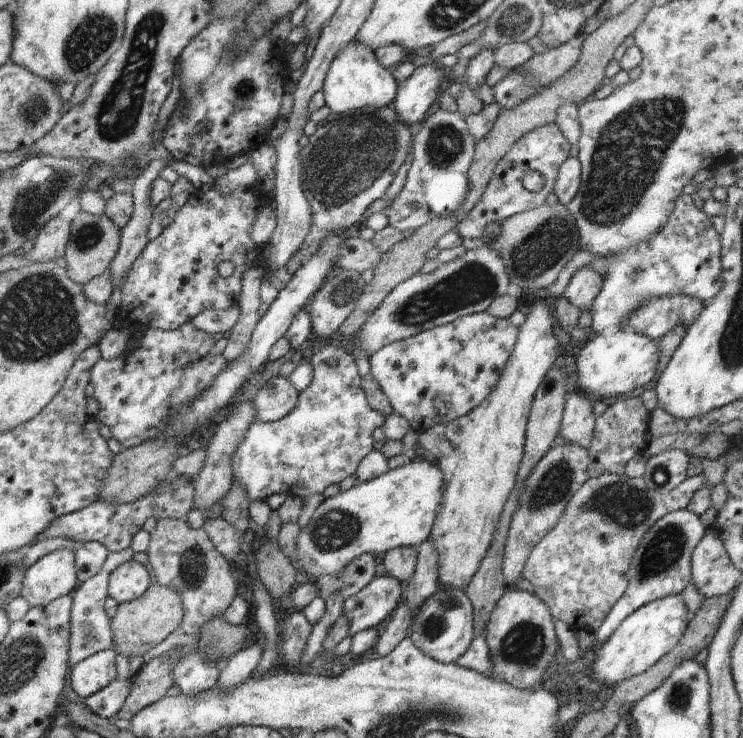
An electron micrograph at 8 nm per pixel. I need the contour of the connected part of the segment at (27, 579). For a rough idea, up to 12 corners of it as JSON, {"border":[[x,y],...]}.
{"border":[[61,548],[25,570],[21,596],[43,607],[79,584],[75,552]]}

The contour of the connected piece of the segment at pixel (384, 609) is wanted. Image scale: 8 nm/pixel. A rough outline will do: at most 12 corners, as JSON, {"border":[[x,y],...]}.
{"border":[[374,577],[341,612],[352,638],[383,625],[402,601],[400,581]]}

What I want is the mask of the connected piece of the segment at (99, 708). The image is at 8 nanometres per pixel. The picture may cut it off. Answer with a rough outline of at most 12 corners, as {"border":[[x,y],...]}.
{"border":[[116,678],[85,698],[94,714],[112,720],[130,692],[130,680]]}

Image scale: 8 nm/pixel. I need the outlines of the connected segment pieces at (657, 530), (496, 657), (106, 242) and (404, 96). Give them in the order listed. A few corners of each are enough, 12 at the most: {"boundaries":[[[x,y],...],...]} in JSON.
{"boundaries":[[[687,508],[644,534],[627,589],[594,632],[606,642],[636,609],[679,595],[707,531]],[[509,586],[483,633],[492,676],[525,691],[558,670],[549,608]],[[79,211],[64,260],[79,285],[104,275],[120,229],[104,212]],[[427,64],[398,83],[397,119],[416,129],[434,104],[443,70]]]}

